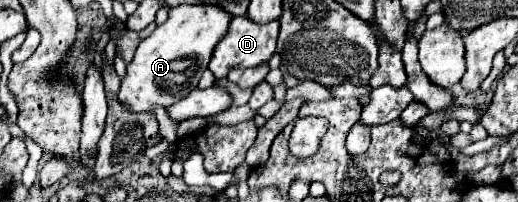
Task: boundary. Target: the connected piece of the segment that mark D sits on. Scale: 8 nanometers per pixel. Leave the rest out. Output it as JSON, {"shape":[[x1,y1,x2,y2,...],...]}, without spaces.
{"shape":[[248,16,232,18,228,33,212,52,212,59,208,68,213,72,216,79,220,79,223,78,223,75,226,77,232,68,252,68,252,66,260,66,260,62,268,62,272,58,272,54,276,52,278,30,280,30,278,20,268,22,268,24,256,24]]}

